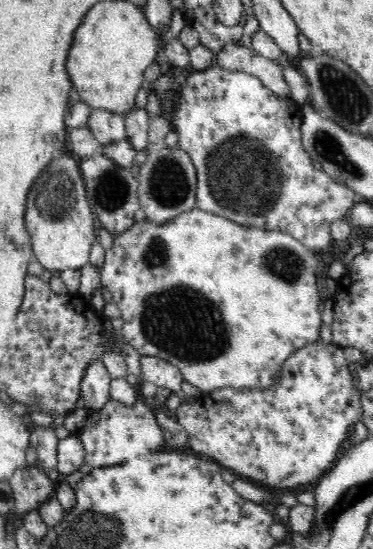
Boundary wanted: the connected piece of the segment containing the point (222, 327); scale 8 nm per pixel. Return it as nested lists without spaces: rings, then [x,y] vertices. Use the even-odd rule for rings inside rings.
[[[194,208],[180,213],[170,221],[163,224],[154,223],[150,219],[135,222],[126,231],[114,237],[112,246],[105,251],[104,266],[101,269],[102,287],[108,288],[112,301],[121,309],[124,339],[138,351],[141,356],[159,357],[175,365],[183,378],[204,393],[231,387],[232,389],[268,389],[276,384],[278,373],[296,350],[304,345],[320,341],[320,295],[316,286],[317,257],[304,244],[300,243],[289,233],[266,228],[252,228],[238,225],[235,221],[226,219],[221,215]]]

